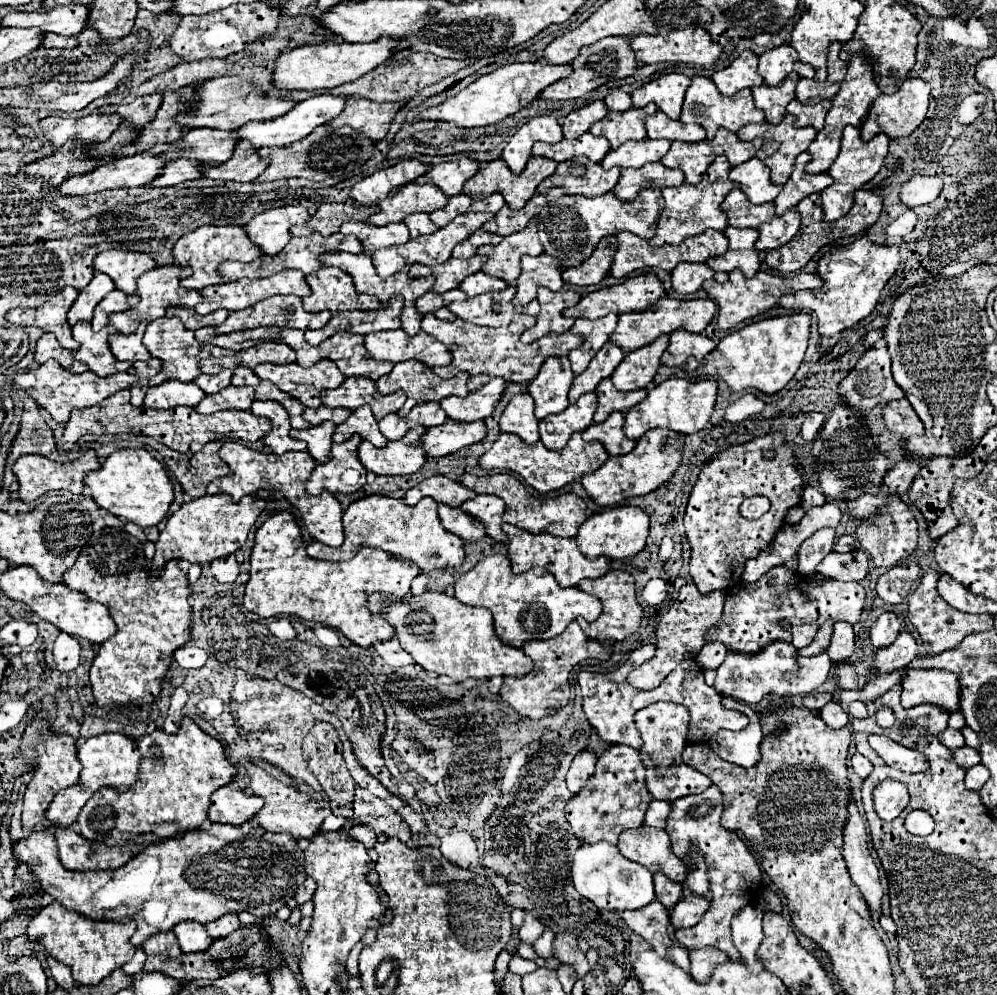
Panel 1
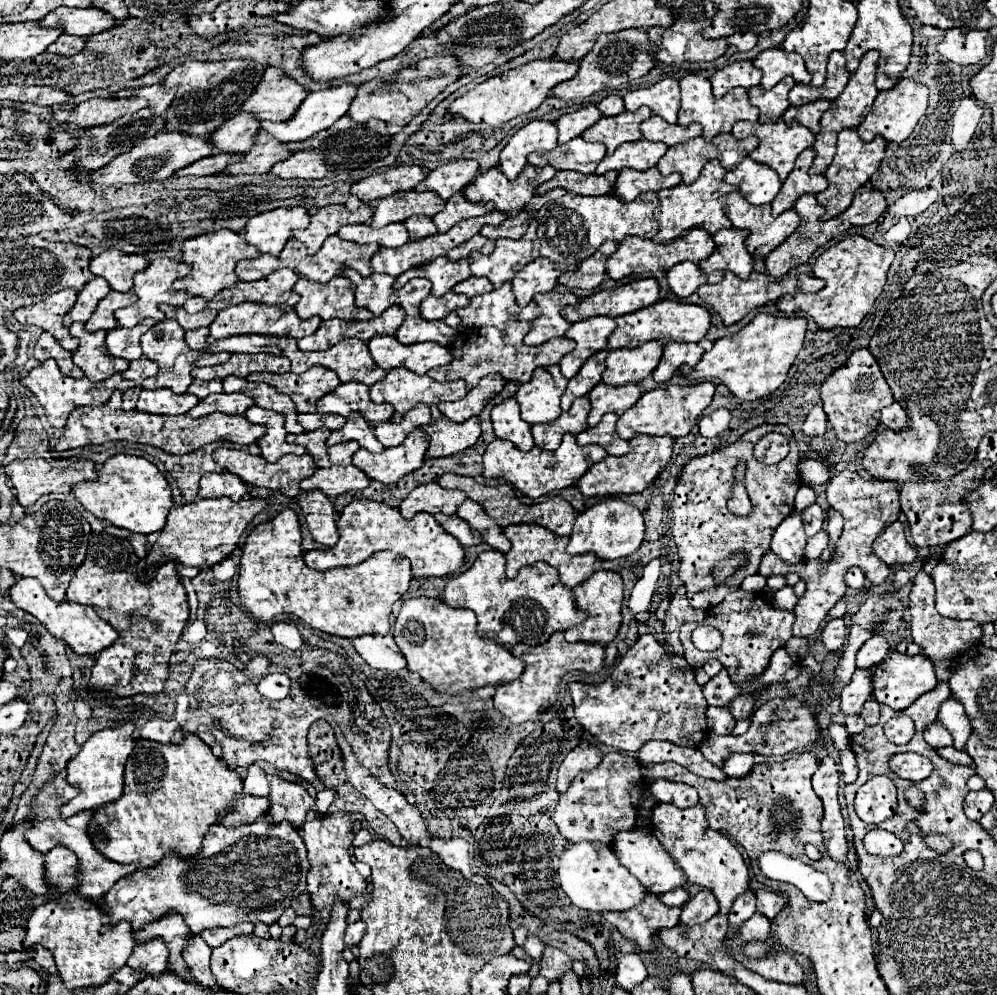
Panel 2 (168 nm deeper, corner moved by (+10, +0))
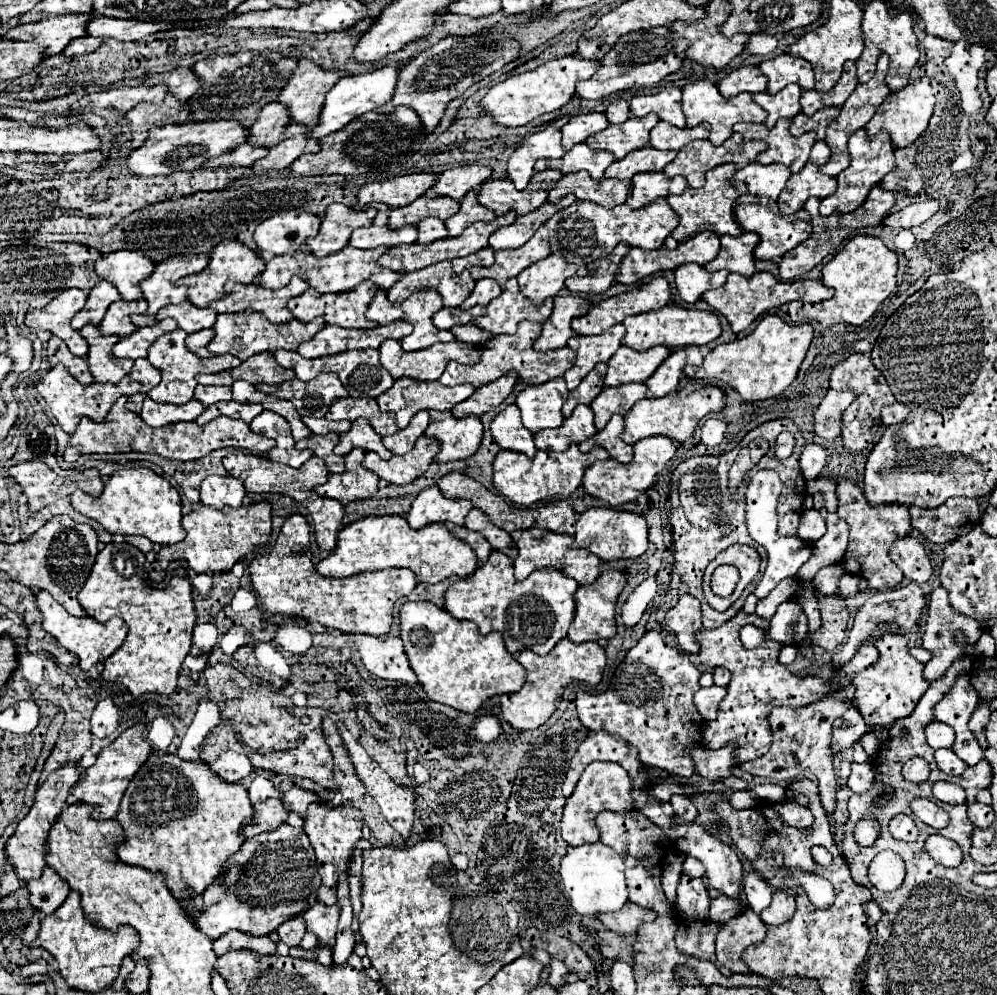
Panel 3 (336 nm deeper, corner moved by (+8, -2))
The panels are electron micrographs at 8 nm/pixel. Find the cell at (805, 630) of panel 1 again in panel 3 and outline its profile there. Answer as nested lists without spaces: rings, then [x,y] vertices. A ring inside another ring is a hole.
[[[838,481],[838,515],[848,523],[850,527],[850,543],[846,549],[846,555],[840,563],[830,565],[830,567],[822,567],[816,577],[812,579],[814,587],[818,593],[822,595],[836,595],[836,587],[838,581],[844,573],[852,573],[852,575],[860,575],[862,579],[868,581],[868,585],[872,589],[892,589],[896,585],[900,585],[900,581],[904,579],[904,573],[900,571],[900,567],[890,559],[890,545],[898,539],[898,537],[908,537],[912,525],[910,525],[910,513],[906,505],[880,505],[880,507],[870,507],[866,505],[868,501],[864,499],[864,493],[860,491],[860,487],[852,481]]]

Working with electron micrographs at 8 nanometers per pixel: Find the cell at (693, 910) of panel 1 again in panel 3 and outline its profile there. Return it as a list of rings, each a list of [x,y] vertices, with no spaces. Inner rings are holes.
[[[718,895],[712,899],[712,905],[710,905],[710,919],[712,921],[730,921],[732,917],[740,915],[744,911],[742,907],[742,901],[734,901],[732,897],[726,897],[726,895]]]

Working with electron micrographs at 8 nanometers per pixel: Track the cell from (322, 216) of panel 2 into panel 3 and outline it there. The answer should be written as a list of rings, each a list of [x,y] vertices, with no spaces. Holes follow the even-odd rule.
[[[332,203],[326,209],[320,231],[316,237],[306,241],[316,257],[326,257],[342,251],[348,245],[350,235],[358,227],[370,227],[376,217],[376,209],[352,209],[342,203]]]

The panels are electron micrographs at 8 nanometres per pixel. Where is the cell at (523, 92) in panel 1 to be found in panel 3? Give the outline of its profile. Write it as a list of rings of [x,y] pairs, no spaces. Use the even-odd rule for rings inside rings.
[[[574,55],[548,61],[534,71],[512,75],[506,81],[494,85],[482,99],[482,109],[494,117],[494,123],[508,125],[508,127],[528,125],[536,117],[564,107],[574,97],[576,83],[582,79],[590,79],[600,69],[600,65],[602,65],[600,61],[588,61]]]

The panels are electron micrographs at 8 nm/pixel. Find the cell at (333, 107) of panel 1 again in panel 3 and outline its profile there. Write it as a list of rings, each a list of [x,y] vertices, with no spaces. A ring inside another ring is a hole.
[[[400,61],[398,65],[386,65],[368,73],[360,73],[354,77],[344,77],[342,81],[338,81],[326,95],[326,103],[322,107],[322,115],[320,115],[320,123],[312,129],[312,137],[326,137],[334,131],[340,131],[344,125],[348,125],[352,119],[360,117],[366,111],[378,109],[378,105],[386,105],[386,101],[390,101],[390,97],[394,95],[396,89],[396,81],[398,81],[398,69],[404,63]]]

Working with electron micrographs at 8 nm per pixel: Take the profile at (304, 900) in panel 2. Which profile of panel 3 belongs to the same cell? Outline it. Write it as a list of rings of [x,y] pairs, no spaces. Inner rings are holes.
[[[318,901],[302,917],[304,917],[306,925],[308,925],[308,931],[312,931],[324,945],[328,945],[328,947],[334,945],[336,923],[338,923],[338,903],[328,907],[328,905],[322,905]]]

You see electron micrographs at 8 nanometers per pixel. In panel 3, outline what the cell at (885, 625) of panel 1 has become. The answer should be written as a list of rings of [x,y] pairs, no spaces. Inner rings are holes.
[[[864,643],[858,653],[844,665],[844,669],[838,669],[838,673],[844,673],[844,675],[852,675],[852,673],[858,673],[866,667],[870,667],[872,663],[878,661],[878,649],[872,645],[872,643]]]

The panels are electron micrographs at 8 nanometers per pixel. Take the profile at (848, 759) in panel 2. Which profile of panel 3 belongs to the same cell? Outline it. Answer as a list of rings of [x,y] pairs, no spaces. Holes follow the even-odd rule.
[[[854,763],[852,765],[852,773],[848,777],[848,787],[854,791],[854,793],[866,793],[872,783],[874,783],[874,767],[872,763]]]

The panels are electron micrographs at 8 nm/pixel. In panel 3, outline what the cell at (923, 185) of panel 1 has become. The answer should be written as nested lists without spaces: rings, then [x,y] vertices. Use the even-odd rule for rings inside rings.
[[[936,199],[930,201],[920,201],[920,203],[912,203],[908,207],[904,207],[898,213],[890,213],[884,217],[884,225],[888,227],[898,227],[898,229],[912,229],[916,225],[922,225],[924,221],[928,221],[934,213],[938,213],[940,203]]]

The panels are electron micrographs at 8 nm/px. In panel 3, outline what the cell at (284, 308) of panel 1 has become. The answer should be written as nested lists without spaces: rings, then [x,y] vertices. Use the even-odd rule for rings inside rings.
[[[242,311],[242,313],[230,313],[230,315],[226,313],[226,315],[218,315],[214,325],[216,337],[210,341],[208,349],[214,355],[234,355],[242,361],[246,361],[256,353],[274,351],[274,349],[296,351],[302,341],[308,341],[310,337],[314,337],[324,325],[326,323],[322,321],[322,317],[316,317],[312,323],[300,323],[294,319],[284,325],[272,325],[268,319],[262,317],[262,313],[256,313],[256,311]]]

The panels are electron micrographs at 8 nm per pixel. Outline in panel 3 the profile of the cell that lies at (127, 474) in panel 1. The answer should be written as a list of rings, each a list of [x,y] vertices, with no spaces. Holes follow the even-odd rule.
[[[138,467],[138,469],[120,469],[116,471],[108,483],[104,485],[104,493],[94,499],[82,491],[74,491],[72,507],[98,521],[108,533],[120,535],[142,535],[148,537],[152,543],[160,545],[174,545],[186,539],[186,531],[182,527],[182,503],[178,491],[152,469]]]

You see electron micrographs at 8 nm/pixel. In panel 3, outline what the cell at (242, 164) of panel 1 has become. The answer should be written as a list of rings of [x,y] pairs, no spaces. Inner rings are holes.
[[[292,123],[290,127],[286,127],[284,139],[274,145],[262,161],[256,161],[254,169],[284,169],[290,167],[304,153],[318,153],[322,149],[320,141],[314,137],[306,137],[306,133],[310,133],[306,125]]]

